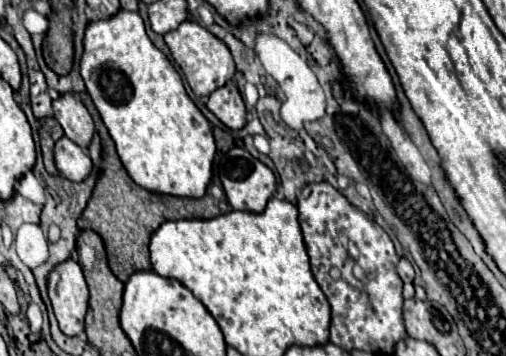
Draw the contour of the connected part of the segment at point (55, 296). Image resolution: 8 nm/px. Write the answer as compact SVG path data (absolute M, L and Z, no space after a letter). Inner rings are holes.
M66 260L48 276L48 296L66 336L84 332L84 316L88 310L88 286L82 268L74 260Z

